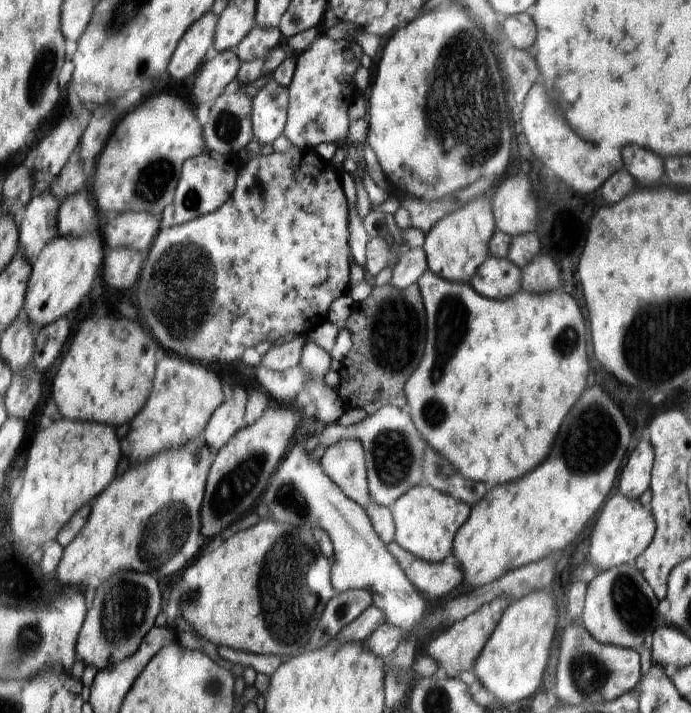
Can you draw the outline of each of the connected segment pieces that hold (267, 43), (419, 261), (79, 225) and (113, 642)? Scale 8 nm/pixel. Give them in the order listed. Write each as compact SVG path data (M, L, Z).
M255 25L235 49L238 59L245 62L265 57L280 42L280 36L282 36L280 32L280 27Z
M423 248L397 249L399 253L398 263L392 268L391 284L394 287L406 289L408 286L417 283L420 276L428 269L427 259Z
M81 190L70 194L61 202L58 216L59 232L57 236L67 237L68 235L84 235L96 228L96 210L90 202L88 194L82 194Z
M119 571L113 576L106 578L96 588L94 604L92 604L92 608L90 608L85 618L84 625L81 627L77 639L77 658L86 666L93 665L98 670L110 666L114 661L122 661L126 658L133 657L140 648L141 642L145 639L145 635L153 629L152 624L154 624L154 618L160 612L160 602L162 602L162 594L160 594L158 582L154 580L154 576L150 573Z

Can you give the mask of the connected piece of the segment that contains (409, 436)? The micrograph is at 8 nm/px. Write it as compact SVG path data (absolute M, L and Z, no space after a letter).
M384 406L374 415L367 418L357 426L344 427L331 423L321 426L316 434L318 445L330 447L341 439L358 439L365 450L365 472L368 476L369 494L373 502L390 509L393 503L406 491L415 485L424 483L421 459L426 442L414 428L410 416L402 409L394 406Z

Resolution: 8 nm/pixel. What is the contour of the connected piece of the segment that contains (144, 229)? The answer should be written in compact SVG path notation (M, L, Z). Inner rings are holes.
M144 211L118 213L116 218L108 220L104 228L108 248L134 247L144 252L158 234L158 220L157 216Z

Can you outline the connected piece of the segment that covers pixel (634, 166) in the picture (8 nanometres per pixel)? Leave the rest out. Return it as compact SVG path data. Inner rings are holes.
M624 146L621 154L622 162L626 162L626 170L638 178L642 184L658 184L664 170L662 170L662 158L652 154L646 148L638 146Z

